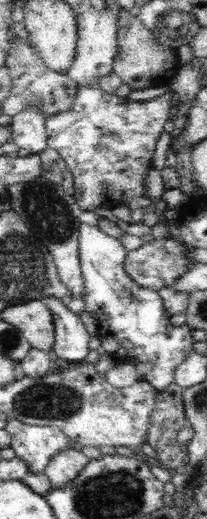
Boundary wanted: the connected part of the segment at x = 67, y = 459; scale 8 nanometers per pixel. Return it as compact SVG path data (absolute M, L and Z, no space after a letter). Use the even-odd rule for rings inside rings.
M68 448L60 453L56 453L48 465L46 465L45 474L51 481L51 487L64 487L72 482L78 476L78 473L84 469L84 465L89 462L89 458L84 455L82 450L77 448Z

